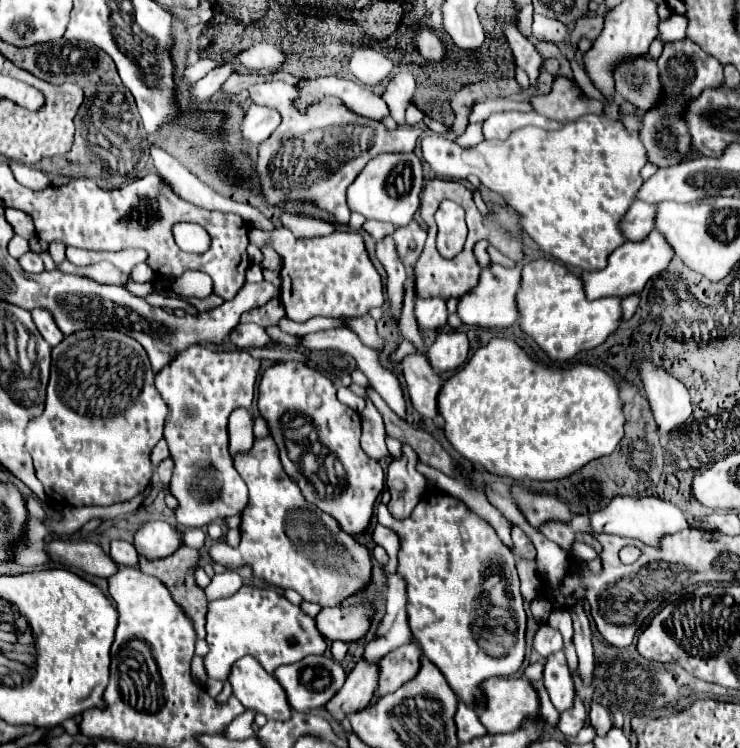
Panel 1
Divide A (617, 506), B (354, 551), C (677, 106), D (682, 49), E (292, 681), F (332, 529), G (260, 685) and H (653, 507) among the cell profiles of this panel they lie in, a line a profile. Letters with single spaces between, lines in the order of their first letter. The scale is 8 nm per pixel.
A H
B F
C D
E
G

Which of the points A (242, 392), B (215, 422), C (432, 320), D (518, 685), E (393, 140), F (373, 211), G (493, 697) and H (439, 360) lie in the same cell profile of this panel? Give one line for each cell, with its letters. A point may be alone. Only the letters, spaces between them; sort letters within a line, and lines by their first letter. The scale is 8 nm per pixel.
A B
C
D G
E
F
H

